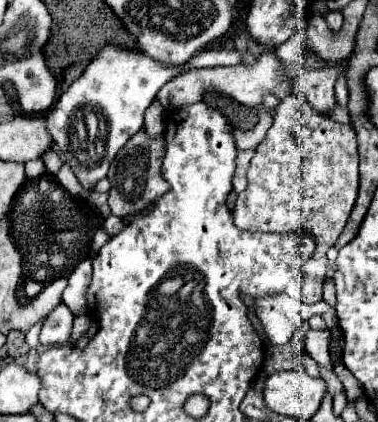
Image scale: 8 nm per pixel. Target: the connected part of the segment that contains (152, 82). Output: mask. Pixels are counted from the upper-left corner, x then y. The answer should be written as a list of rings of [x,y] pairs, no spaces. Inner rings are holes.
[[[105,46],[101,54],[87,66],[87,70],[61,94],[55,106],[47,112],[47,130],[53,142],[65,156],[83,184],[83,198],[93,190],[93,184],[105,178],[117,150],[143,126],[143,112],[157,96],[157,90],[173,76],[203,66],[239,64],[243,56],[235,48],[205,50],[195,54],[181,66],[161,66],[143,52],[133,52],[123,46]]]

